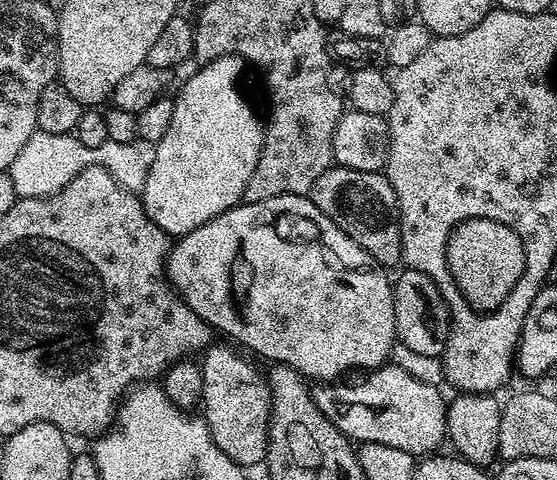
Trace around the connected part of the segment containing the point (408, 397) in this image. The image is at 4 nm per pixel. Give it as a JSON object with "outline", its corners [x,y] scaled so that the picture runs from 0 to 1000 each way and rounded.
{"outline":[[[688,760],[666,771],[659,790],[630,806],[614,802],[571,802],[560,821],[575,860],[589,869],[619,902],[623,915],[645,925],[680,923],[704,927],[704,935],[725,935],[745,952],[765,952],[785,942],[801,913],[801,842],[777,798],[756,798],[711,760]]]}

